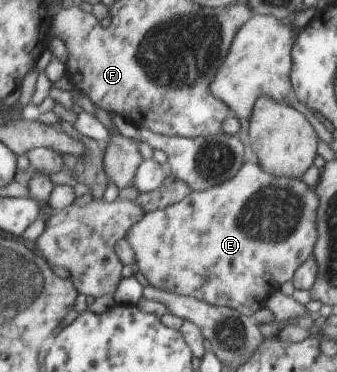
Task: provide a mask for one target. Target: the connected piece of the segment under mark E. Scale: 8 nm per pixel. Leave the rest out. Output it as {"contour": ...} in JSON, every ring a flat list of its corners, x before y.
{"contour":[[245,162,233,179,229,179,225,183,219,183,219,185,213,185,213,187,209,187,205,191,190,192,185,199,179,200,179,203,175,203,175,205,169,205,169,207,144,214,127,232,125,238,133,248,139,271,151,286,163,289,163,291,175,292,175,295,194,297,215,307,228,307,238,311,240,314,253,316,265,306,266,299,275,290,279,290,286,281,292,281,297,268,312,256,313,247,315,247,317,237,319,237,317,223,315,223,318,207,319,197,317,197,317,193,311,187,307,187,303,180,275,177,275,175,269,175,266,171,263,171,263,168,259,167,258,163]]}

